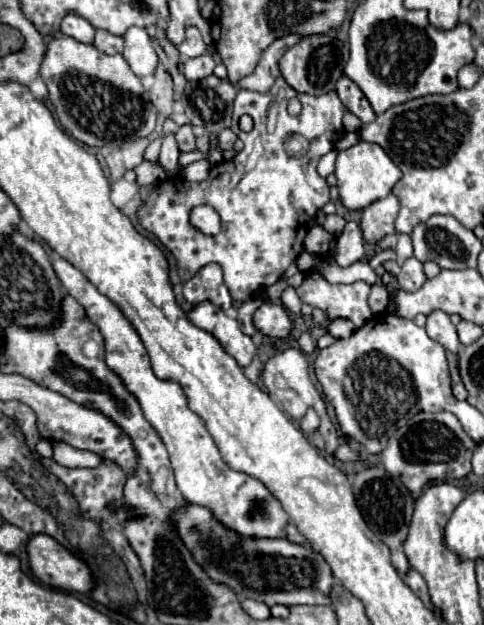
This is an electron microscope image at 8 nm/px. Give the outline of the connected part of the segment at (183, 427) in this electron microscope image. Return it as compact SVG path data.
M58 258L52 266L62 288L86 308L88 318L92 318L92 322L100 328L106 340L106 364L116 370L120 378L124 378L128 390L136 394L144 410L144 418L162 438L176 476L176 486L182 496L188 502L208 506L216 514L216 518L224 522L224 526L232 526L232 530L240 530L240 534L252 534L254 538L282 538L284 526L288 524L288 514L284 512L280 502L260 480L228 468L218 452L216 442L206 432L202 418L188 408L182 386L176 382L164 382L154 376L148 356L142 356L144 344L132 324L120 312L120 308L114 306L106 296L102 296L70 262Z

